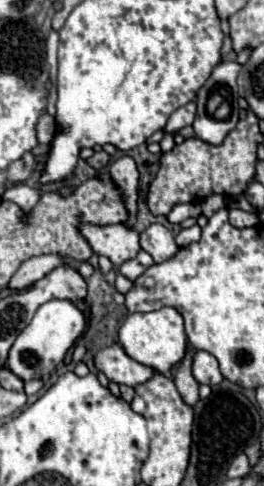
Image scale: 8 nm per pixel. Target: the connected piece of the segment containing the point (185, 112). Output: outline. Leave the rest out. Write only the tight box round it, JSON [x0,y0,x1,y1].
[164,103,196,135]

